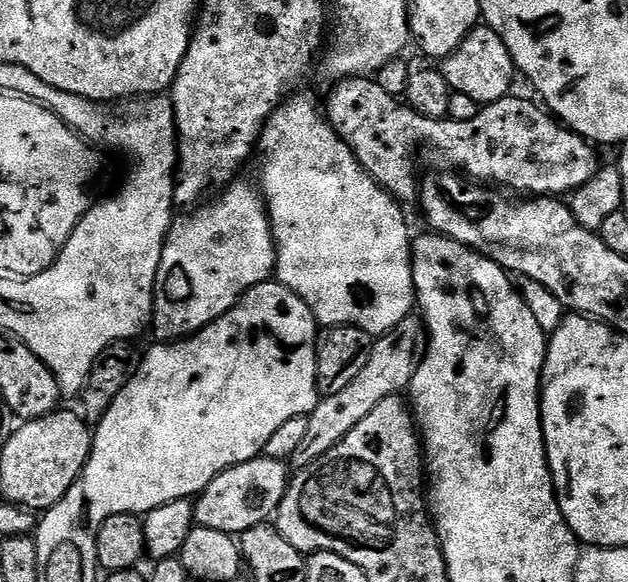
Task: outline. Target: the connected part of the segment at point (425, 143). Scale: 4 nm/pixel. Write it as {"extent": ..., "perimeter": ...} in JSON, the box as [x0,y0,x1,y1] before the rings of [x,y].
{"extent":[326,76,598,202],"perimeter":[[[349,76],[337,79],[333,84],[336,85],[328,96],[328,108],[326,104],[328,123],[340,135],[342,142],[350,146],[354,158],[358,158],[358,162],[367,170],[370,178],[374,178],[376,184],[400,202],[417,199],[416,171],[420,168],[420,160],[433,160],[434,163],[440,164],[436,166],[444,170],[462,170],[463,175],[473,182],[485,186],[496,185],[509,193],[523,194],[528,198],[541,196],[560,198],[565,194],[571,194],[578,186],[590,182],[598,167],[597,149],[589,141],[571,128],[564,127],[539,103],[531,104],[530,101],[516,96],[517,94],[509,94],[498,102],[483,105],[479,114],[470,118],[470,122],[458,122],[447,118],[442,120],[422,118],[422,114],[407,107],[403,99],[382,90],[375,78]]]}

